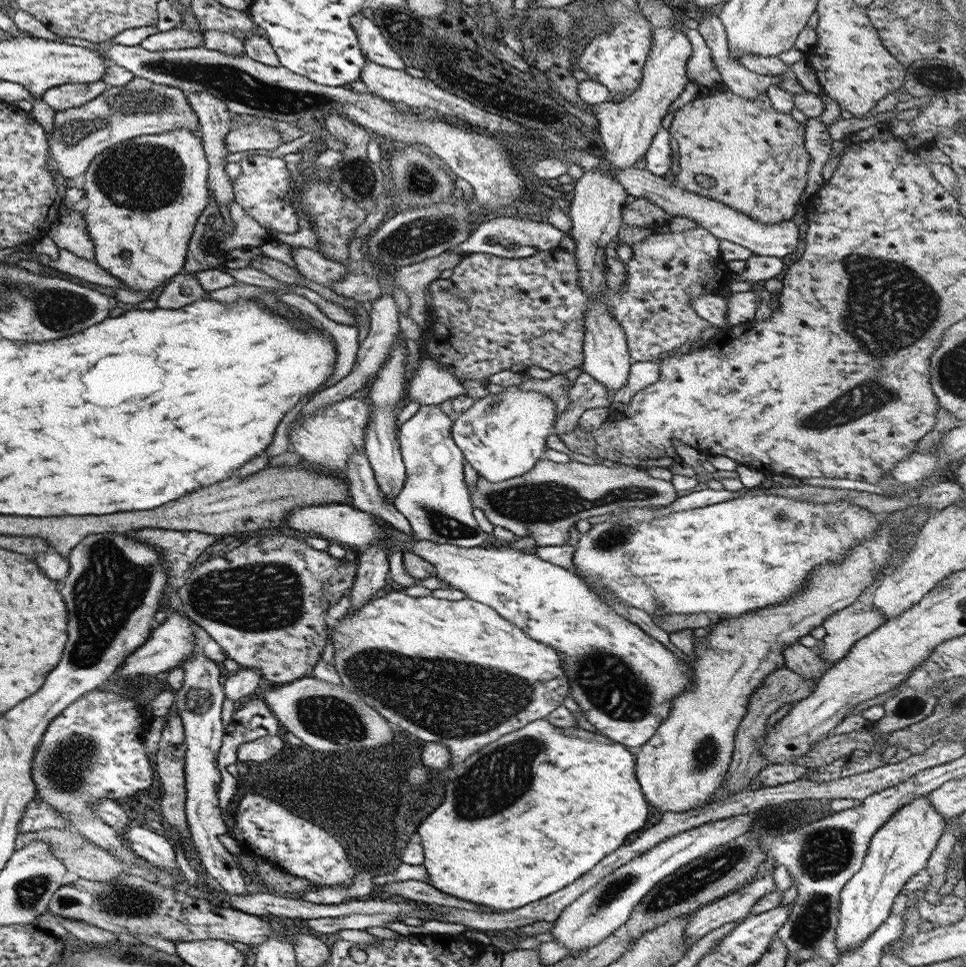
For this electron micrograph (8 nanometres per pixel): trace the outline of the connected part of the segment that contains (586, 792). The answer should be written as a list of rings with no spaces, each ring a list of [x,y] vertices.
[[[545,719],[530,722],[524,728],[518,729],[499,740],[486,744],[484,748],[472,756],[468,756],[464,762],[456,765],[445,774],[444,801],[419,825],[419,834],[424,848],[422,865],[428,872],[429,885],[434,886],[440,892],[454,896],[454,898],[458,897],[466,900],[466,902],[474,902],[478,906],[486,906],[486,908],[496,910],[498,913],[526,906],[528,903],[546,898],[549,894],[554,894],[554,892],[572,884],[578,877],[592,870],[592,867],[596,866],[608,854],[624,845],[624,841],[632,832],[640,830],[646,824],[648,814],[650,814],[648,802],[646,802],[646,797],[637,779],[636,770],[634,770],[636,762],[634,762],[633,750],[628,750],[626,746],[611,739],[608,740],[607,737],[598,733],[588,732],[582,727],[560,728]]]

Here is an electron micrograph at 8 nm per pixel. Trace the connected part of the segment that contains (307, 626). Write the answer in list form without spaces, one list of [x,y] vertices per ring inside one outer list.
[[[282,535],[250,538],[224,554],[223,557],[210,557],[194,570],[189,570],[183,579],[178,582],[178,594],[180,595],[180,602],[182,602],[182,615],[188,616],[196,625],[204,628],[211,638],[222,646],[226,658],[232,658],[242,667],[258,669],[267,683],[271,682],[271,684],[277,683],[280,685],[291,683],[302,677],[313,676],[314,667],[318,665],[326,646],[326,629],[329,622],[326,612],[331,606],[336,605],[343,596],[349,596],[351,593],[354,581],[356,581],[356,566],[356,562],[347,562],[345,558],[334,558],[328,552],[316,550],[304,540],[296,537]]]

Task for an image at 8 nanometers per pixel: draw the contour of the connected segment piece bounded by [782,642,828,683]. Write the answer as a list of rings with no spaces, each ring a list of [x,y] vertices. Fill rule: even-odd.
[[[794,642],[782,650],[786,667],[792,672],[814,680],[818,683],[827,671],[826,663],[816,653],[815,649],[808,648],[799,642]]]

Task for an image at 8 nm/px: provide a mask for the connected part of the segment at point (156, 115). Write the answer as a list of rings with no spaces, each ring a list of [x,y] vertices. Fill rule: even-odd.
[[[134,77],[126,86],[106,89],[82,106],[54,112],[52,131],[47,137],[49,152],[46,164],[52,179],[63,182],[84,174],[90,162],[102,150],[118,142],[180,127],[188,127],[202,138],[202,128],[199,127],[197,115],[191,110],[183,90]]]

